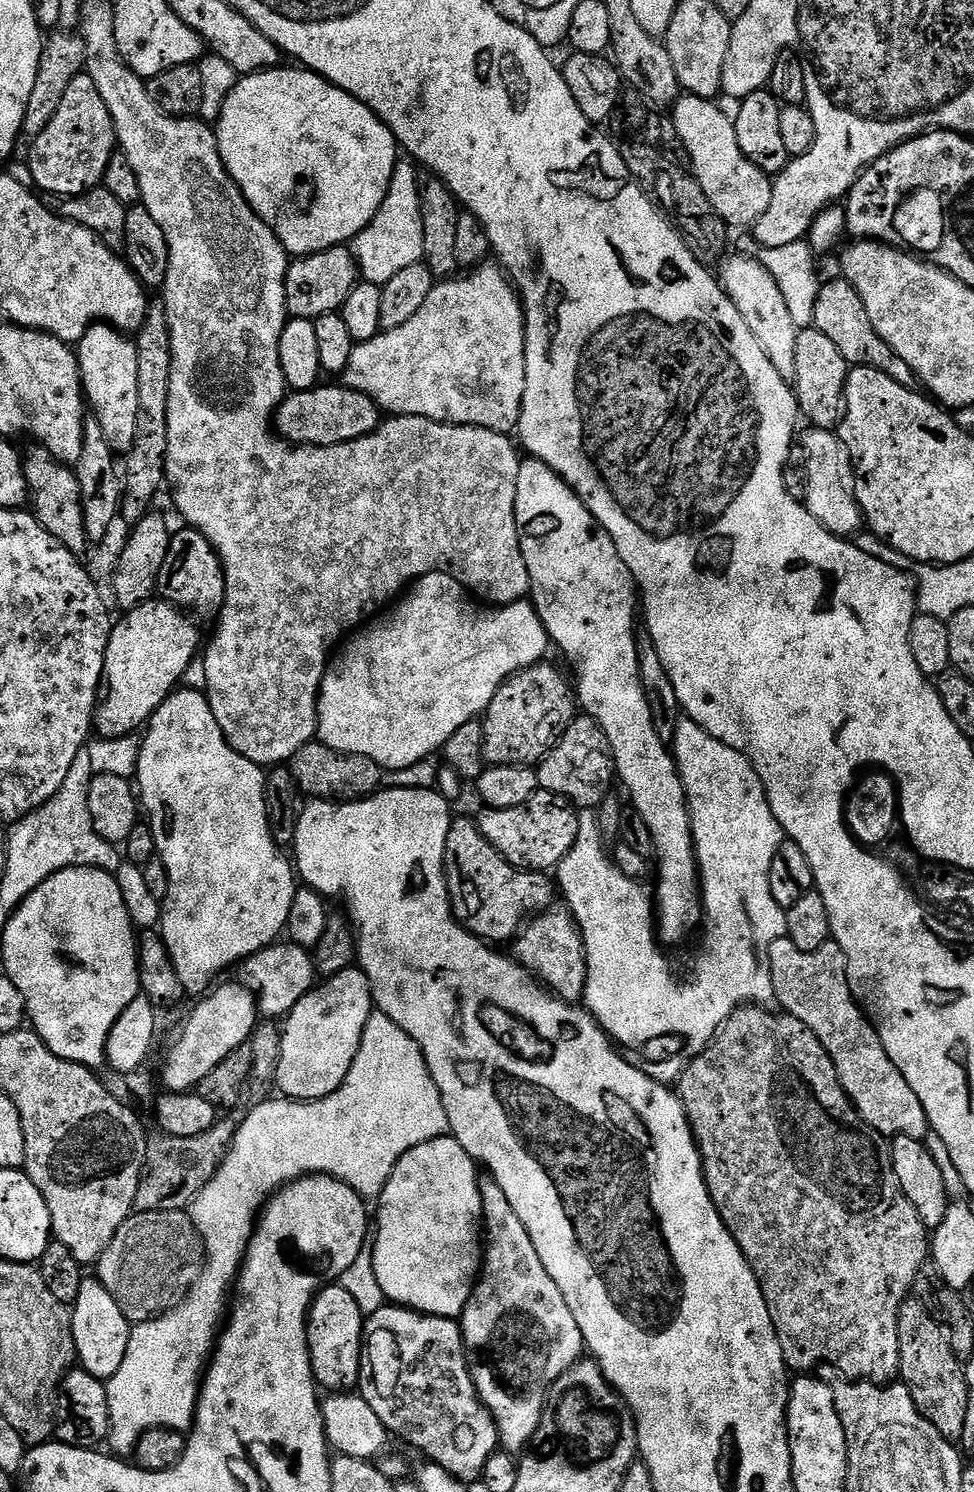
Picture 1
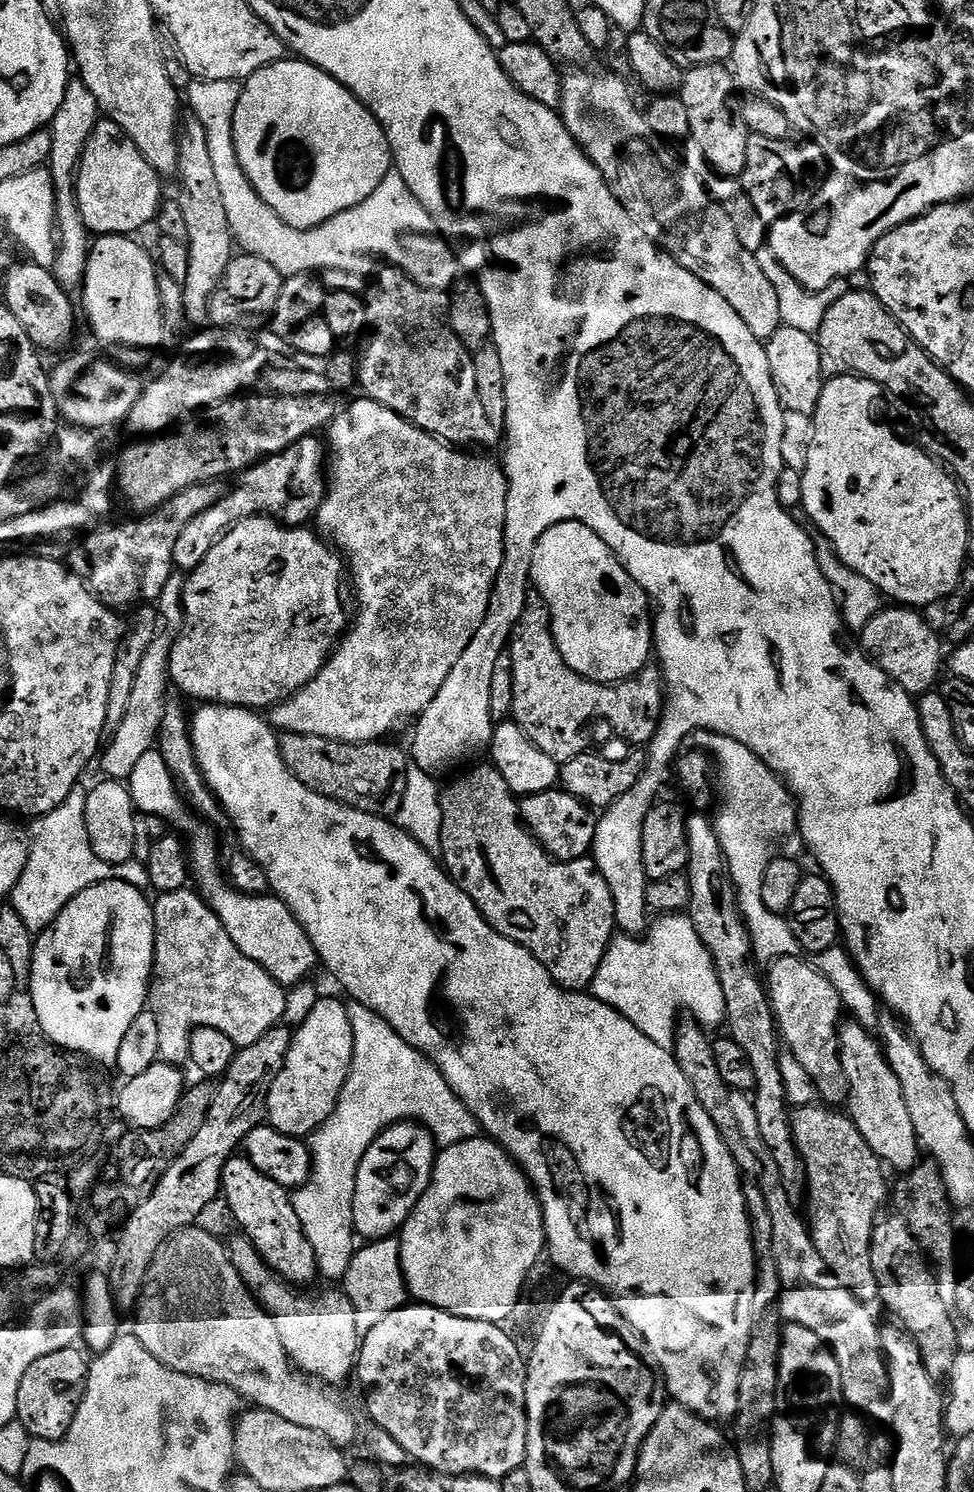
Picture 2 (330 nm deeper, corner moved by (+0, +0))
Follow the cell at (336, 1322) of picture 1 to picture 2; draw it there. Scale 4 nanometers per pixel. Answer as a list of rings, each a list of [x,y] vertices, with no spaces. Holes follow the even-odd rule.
[[[243,1154],[228,1159],[222,1170],[220,1187],[223,1199],[228,1199],[228,1208],[240,1227],[237,1229],[248,1237],[277,1276],[293,1286],[308,1286],[304,1284],[321,1275],[316,1252],[294,1210],[289,1189],[274,1182],[274,1178],[266,1178],[266,1174],[262,1174],[262,1170],[253,1166]]]

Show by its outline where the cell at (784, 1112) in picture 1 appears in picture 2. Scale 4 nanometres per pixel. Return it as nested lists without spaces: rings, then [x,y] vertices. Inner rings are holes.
[[[815,1103],[792,1112],[794,1138],[808,1175],[806,1223],[818,1254],[822,1254],[826,1266],[842,1282],[842,1286],[846,1286],[846,1290],[853,1292],[860,1300],[872,1302],[880,1295],[878,1278],[872,1265],[872,1235],[881,1215],[880,1207],[889,1203],[890,1184],[886,1182],[885,1169],[880,1159],[874,1150],[870,1150],[870,1146],[866,1146],[866,1138],[858,1134],[854,1122],[843,1111],[835,1112],[832,1108],[820,1107],[819,1103]]]

